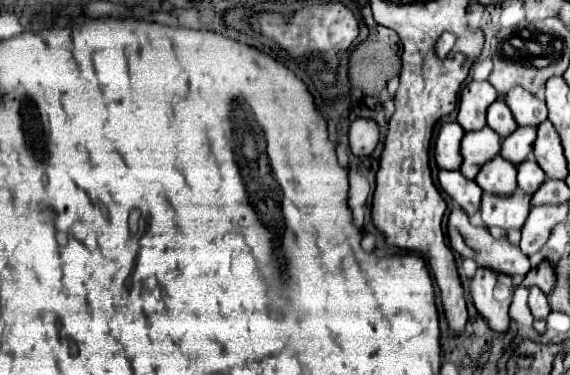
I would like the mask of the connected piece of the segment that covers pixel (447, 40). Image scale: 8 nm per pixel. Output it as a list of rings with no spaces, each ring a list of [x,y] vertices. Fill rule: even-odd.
[[[446,32],[446,34],[442,34],[442,36],[440,36],[440,40],[438,40],[438,48],[436,48],[436,54],[438,54],[440,58],[444,58],[446,54],[450,54],[452,46],[454,46],[454,34]]]

